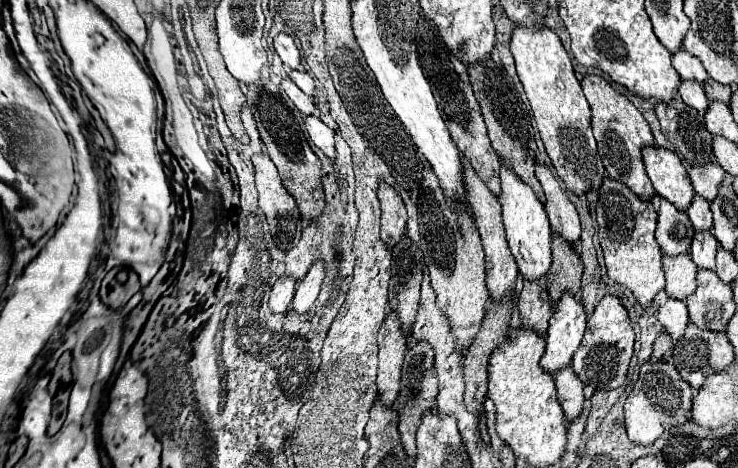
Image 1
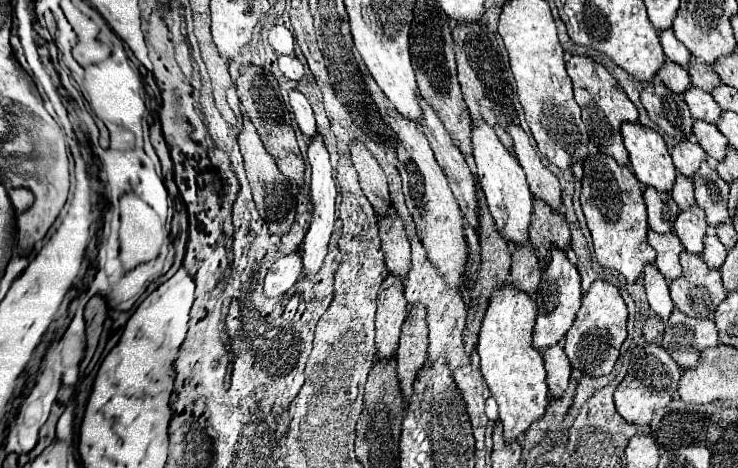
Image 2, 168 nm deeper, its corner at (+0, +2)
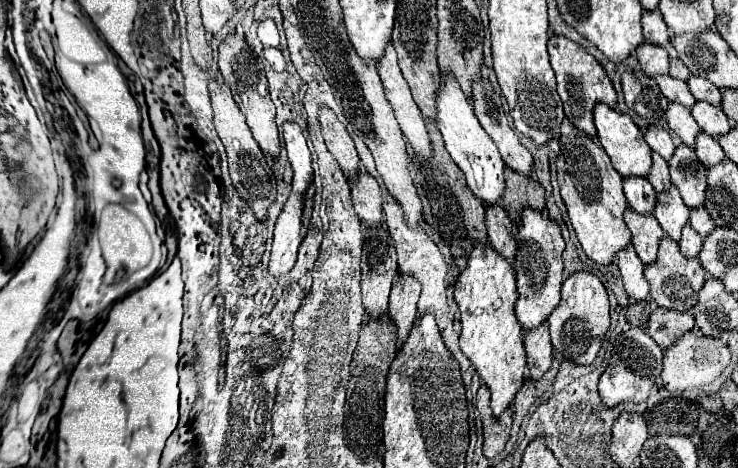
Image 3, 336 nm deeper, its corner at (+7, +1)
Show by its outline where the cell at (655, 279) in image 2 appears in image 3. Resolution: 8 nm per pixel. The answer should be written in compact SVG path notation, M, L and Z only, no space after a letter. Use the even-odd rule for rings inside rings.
M634 247L618 253L616 265L622 273L622 281L624 281L624 289L626 289L628 297L634 299L634 301L648 301L650 285L644 277L644 265L638 259Z

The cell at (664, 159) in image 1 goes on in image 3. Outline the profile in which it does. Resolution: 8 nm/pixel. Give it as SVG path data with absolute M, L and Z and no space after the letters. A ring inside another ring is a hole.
M596 105L594 123L598 129L598 139L604 151L610 155L612 165L618 167L618 173L622 177L648 177L652 169L652 149L648 147L644 133L638 129L638 125L626 113L618 113L608 105Z

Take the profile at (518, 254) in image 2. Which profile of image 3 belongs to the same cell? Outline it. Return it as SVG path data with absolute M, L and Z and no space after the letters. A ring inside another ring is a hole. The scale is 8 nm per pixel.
M500 205L486 207L486 227L488 227L488 239L490 245L510 263L516 263L516 251L518 251L518 241L512 233L512 223L506 217L506 211Z

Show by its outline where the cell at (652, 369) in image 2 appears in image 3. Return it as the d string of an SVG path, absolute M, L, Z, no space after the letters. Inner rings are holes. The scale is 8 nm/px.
M632 327L630 331L618 335L614 341L612 361L608 369L602 373L598 383L598 393L602 403L610 409L620 403L646 403L656 379L662 373L662 359L664 359L664 351L644 329Z

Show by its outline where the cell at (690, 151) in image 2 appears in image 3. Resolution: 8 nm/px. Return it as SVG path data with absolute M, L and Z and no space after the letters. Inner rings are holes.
M650 127L644 137L646 137L650 149L654 153L658 153L662 159L670 161L674 157L676 145L674 145L674 141L672 141L672 137L670 137L670 133L666 129L662 129L662 127Z

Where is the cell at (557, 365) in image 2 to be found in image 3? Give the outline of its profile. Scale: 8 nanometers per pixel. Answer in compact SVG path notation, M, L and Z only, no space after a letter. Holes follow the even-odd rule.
M540 325L538 329L524 333L524 347L528 355L530 377L538 381L552 367L552 343L548 335L548 327Z

